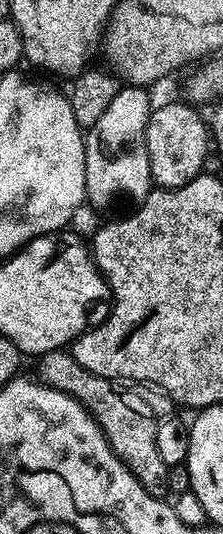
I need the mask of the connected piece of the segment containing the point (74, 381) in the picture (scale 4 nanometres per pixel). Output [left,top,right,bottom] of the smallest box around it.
[35,351,168,494]

